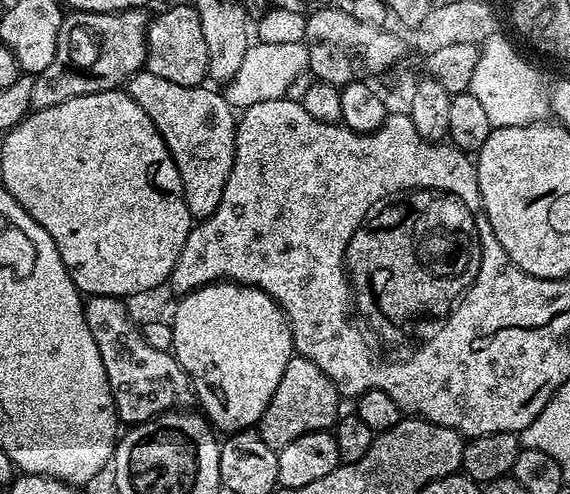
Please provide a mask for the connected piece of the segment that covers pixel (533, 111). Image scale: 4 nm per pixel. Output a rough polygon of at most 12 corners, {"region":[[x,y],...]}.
{"region":[[503,38],[479,43],[468,90],[492,127],[549,117],[536,70]]}

